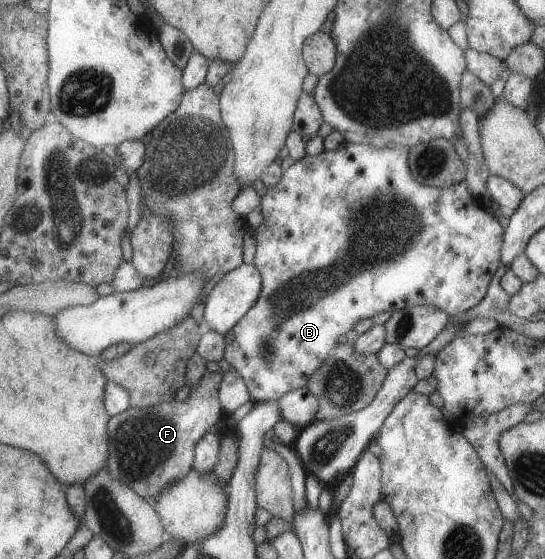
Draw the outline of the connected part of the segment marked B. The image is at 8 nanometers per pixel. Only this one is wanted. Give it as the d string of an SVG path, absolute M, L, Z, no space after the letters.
M344 142L331 151L323 149L314 156L303 155L291 167L282 170L277 185L266 188L265 195L261 197L257 207L262 213L263 221L253 232L255 255L252 264L260 273L259 297L247 310L247 313L227 333L222 335L224 337L224 359L239 373L253 403L276 401L288 391L307 388L309 377L331 355L332 349L338 346L338 337L351 331L355 323L361 319L373 317L382 311L393 313L398 309L429 304L431 307L441 309L449 317L453 317L459 313L465 313L467 309L477 305L485 297L491 277L495 273L495 269L501 265L499 251L501 251L501 237L503 237L504 230L496 217L471 197L471 193L465 185L465 179L449 188L433 188L417 183L409 175L409 169L407 169L409 167L408 153L407 146L377 149L370 145Z

